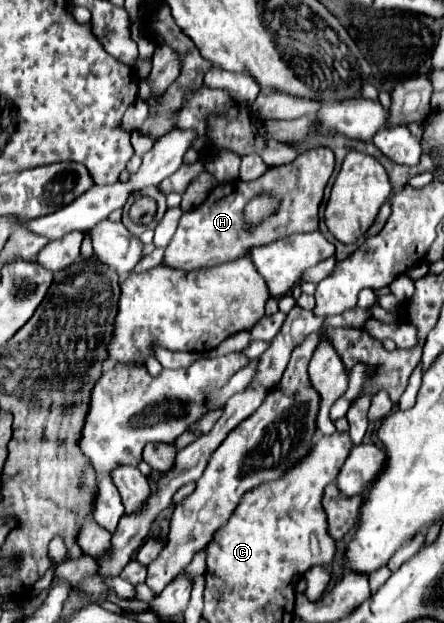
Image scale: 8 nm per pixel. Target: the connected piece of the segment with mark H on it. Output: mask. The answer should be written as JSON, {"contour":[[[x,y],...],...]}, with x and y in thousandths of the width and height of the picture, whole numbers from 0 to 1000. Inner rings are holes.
{"contour":[[[707,238],[667,250],[653,263],[604,273],[581,289],[532,289],[486,299],[446,334],[410,343],[405,363],[369,404],[365,424],[410,433],[477,430],[559,408],[572,395],[622,388],[662,372],[716,369],[716,334],[730,315],[734,289],[743,289],[752,266],[755,250],[743,238]],[[586,302],[604,302],[604,308],[631,321],[626,334],[581,360],[550,360],[550,331],[568,318],[586,315]]]}

